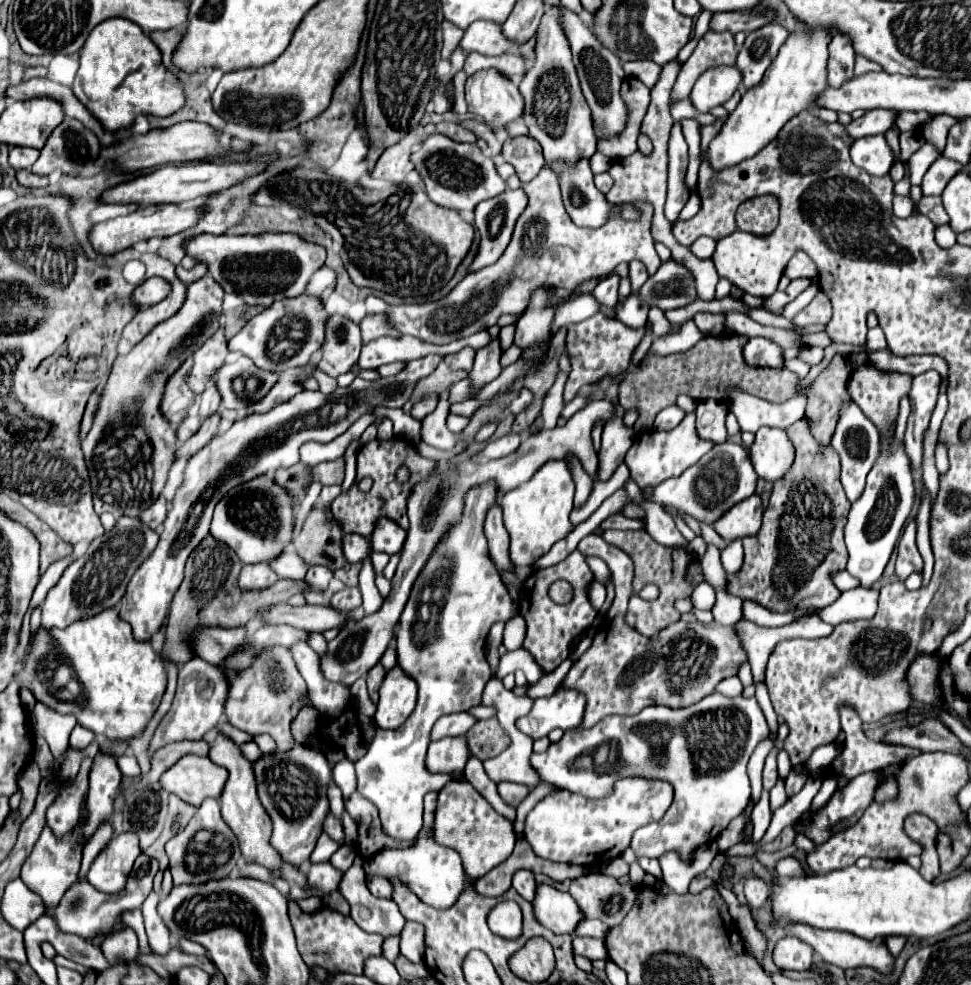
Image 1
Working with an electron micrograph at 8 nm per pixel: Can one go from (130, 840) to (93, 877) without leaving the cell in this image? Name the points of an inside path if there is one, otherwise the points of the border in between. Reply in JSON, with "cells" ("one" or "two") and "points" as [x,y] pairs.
{"cells":"one","points":[[114,864]]}

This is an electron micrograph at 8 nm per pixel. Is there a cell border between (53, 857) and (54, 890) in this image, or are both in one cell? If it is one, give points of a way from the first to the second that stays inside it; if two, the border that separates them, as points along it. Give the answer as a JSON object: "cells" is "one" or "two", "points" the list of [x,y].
{"cells":"one","points":[[49,873]]}

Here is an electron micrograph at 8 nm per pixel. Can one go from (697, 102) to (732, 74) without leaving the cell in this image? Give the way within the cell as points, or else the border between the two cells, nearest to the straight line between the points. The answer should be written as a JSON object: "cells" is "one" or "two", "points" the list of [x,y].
{"cells":"one","points":[[720,93]]}

